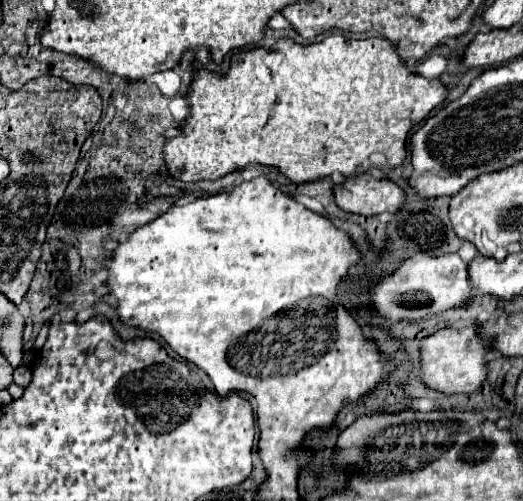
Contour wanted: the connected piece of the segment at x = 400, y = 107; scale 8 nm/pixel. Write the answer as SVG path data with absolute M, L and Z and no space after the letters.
M328 36L322 42L306 46L296 44L290 38L280 38L272 48L258 46L234 54L230 72L226 76L206 70L196 74L188 92L190 116L184 124L184 136L166 140L164 160L170 174L186 182L218 180L249 164L278 166L296 184L320 180L332 172L342 172L350 178L344 184L334 186L334 196L336 204L344 212L362 216L382 212L394 214L398 208L402 208L404 190L390 180L378 180L368 174L362 176L362 172L376 166L402 166L406 160L408 132L436 106L440 106L448 98L448 92L450 90L440 80L430 80L412 72L400 60L398 48L394 48L394 44L390 44L386 38L346 40L344 36Z

